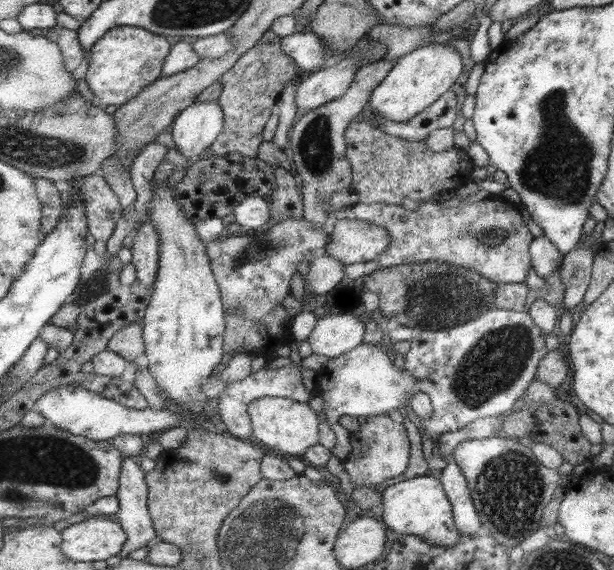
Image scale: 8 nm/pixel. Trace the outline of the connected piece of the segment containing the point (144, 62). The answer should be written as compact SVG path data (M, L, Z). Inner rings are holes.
M117 26L93 44L84 80L93 95L101 100L100 107L127 104L161 79L161 69L164 69L168 55L169 41L165 36L139 27Z

